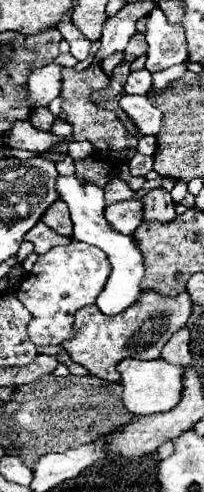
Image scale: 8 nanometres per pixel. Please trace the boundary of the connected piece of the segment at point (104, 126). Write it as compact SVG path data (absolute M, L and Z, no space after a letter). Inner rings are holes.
M91 64L89 68L77 72L77 70L69 70L69 68L63 68L61 70L63 74L63 82L61 82L61 110L65 112L65 120L73 126L73 138L75 140L87 140L95 146L95 150L99 152L99 156L113 156L113 158L107 158L109 164L117 166L119 162L123 160L129 160L135 152L131 154L125 154L123 150L127 146L135 148L137 146L137 138L127 134L123 124L117 120L117 116L111 112L111 110L105 110L105 108L99 108L95 106L89 96L95 92L95 90L101 90L107 86L109 78L107 74L101 70L101 64Z

